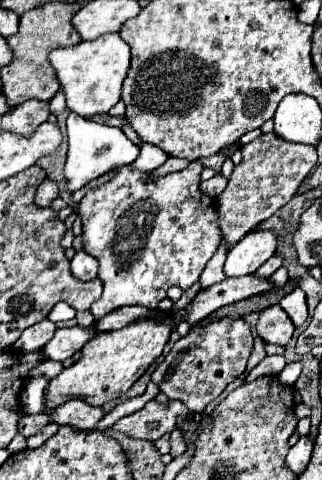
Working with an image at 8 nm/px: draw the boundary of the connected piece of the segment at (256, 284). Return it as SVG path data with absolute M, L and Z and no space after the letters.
M241 276L241 278L225 278L219 284L213 284L207 290L201 290L193 302L181 312L181 318L185 318L189 324L195 324L203 318L207 318L211 312L219 310L221 306L233 304L237 300L245 300L249 296L261 294L265 290L271 290L267 278L255 278L255 276Z

